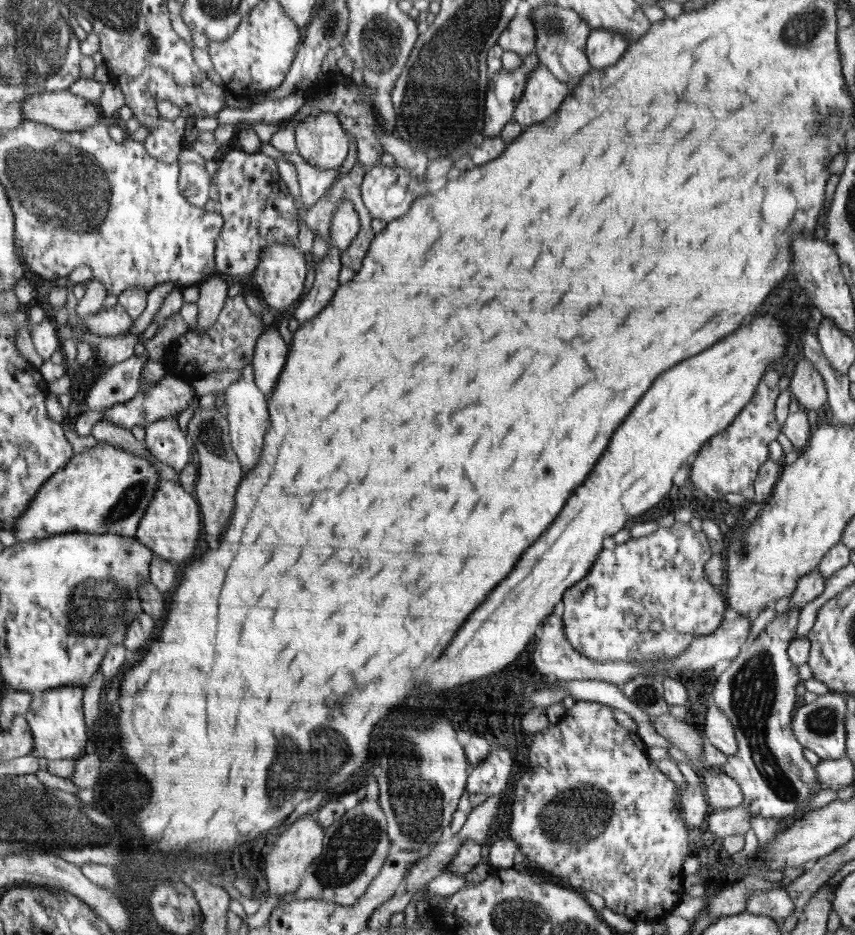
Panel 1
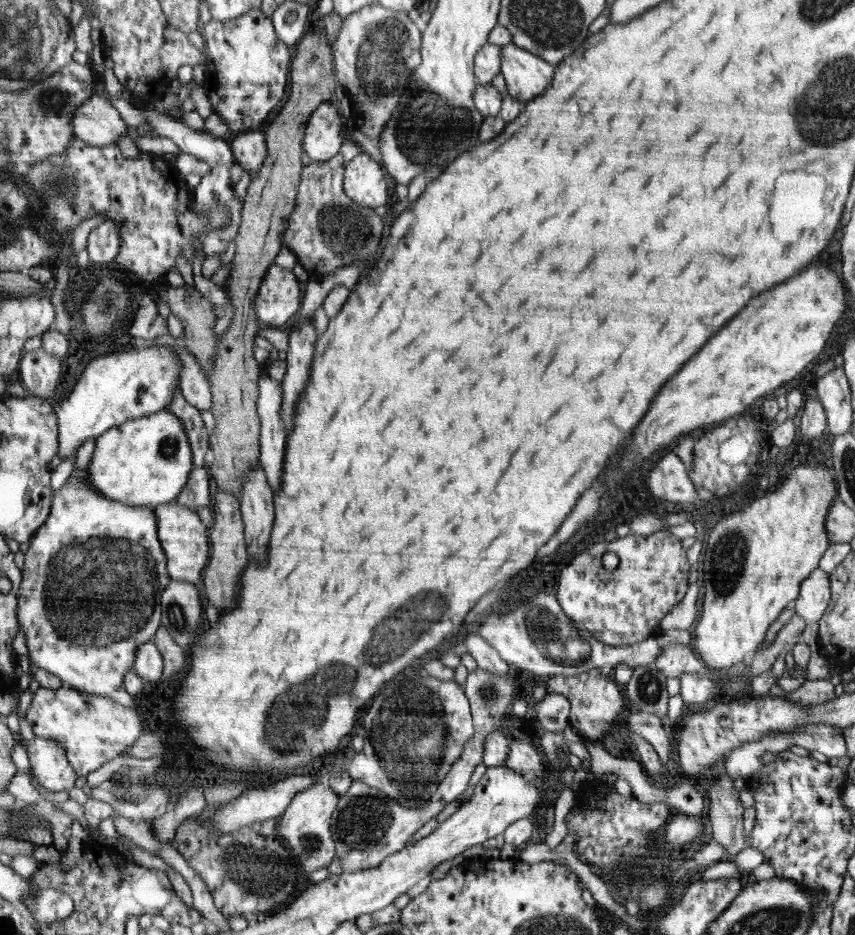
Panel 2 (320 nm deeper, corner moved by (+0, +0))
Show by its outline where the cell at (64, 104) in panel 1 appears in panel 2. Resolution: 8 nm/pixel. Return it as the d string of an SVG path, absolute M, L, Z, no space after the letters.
M94 94L79 106L73 119L77 138L90 145L106 146L126 133L126 121L110 99Z

